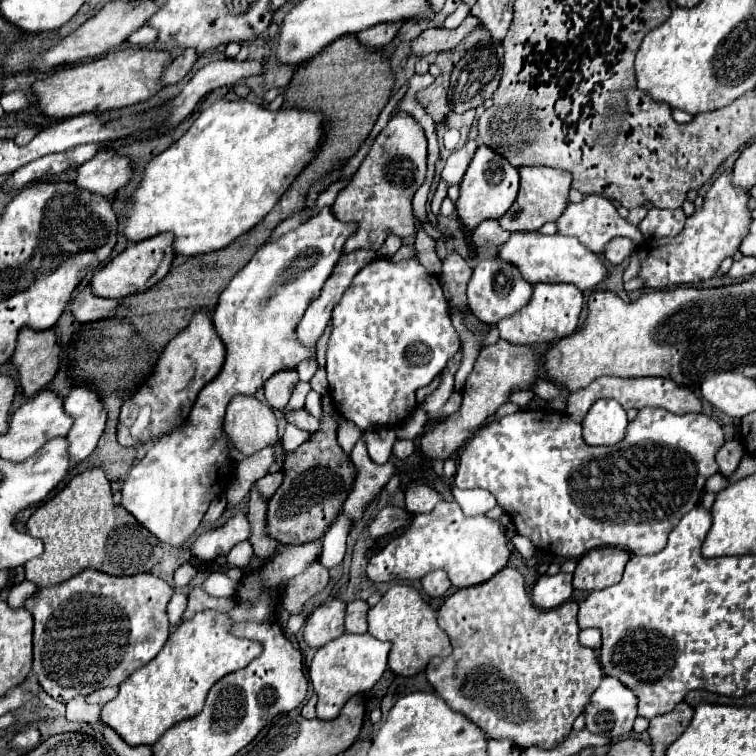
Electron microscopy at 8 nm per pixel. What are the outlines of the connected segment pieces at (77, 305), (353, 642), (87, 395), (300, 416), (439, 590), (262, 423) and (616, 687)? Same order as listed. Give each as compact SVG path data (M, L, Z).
M84 287L82 291L76 293L76 297L72 299L72 315L76 321L80 323L88 323L88 321L98 321L104 317L114 315L118 301L112 299L102 299L98 295L94 295L88 287Z
M344 633L338 639L320 647L308 669L312 687L318 695L318 705L316 705L318 719L324 719L324 721L336 719L340 709L350 697L370 691L386 671L388 651L390 651L390 643L378 641L368 633L364 635Z
M72 389L70 395L64 397L64 411L74 419L74 425L66 435L68 455L72 461L80 463L94 451L104 431L106 409L94 391Z
M292 409L292 411L284 411L284 419L292 425L296 425L298 429L306 429L306 431L316 431L318 429L318 421L306 411L306 409Z
M432 571L422 579L422 589L430 597L442 597L450 589L450 579L444 571Z
M236 395L224 417L224 433L244 455L278 443L276 417L270 405L264 405L254 395Z
M604 677L584 709L586 729L616 739L632 731L638 699L614 677Z

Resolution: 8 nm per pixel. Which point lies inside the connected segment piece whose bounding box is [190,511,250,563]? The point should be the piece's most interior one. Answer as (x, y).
(212, 544)

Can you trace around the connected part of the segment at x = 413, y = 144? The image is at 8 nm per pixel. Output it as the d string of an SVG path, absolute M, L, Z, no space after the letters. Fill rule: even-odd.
M396 113L370 145L360 169L350 183L338 193L332 213L340 221L356 221L358 231L346 241L344 253L358 249L378 251L388 235L408 237L416 233L412 213L412 197L426 175L426 135L420 123L410 113Z

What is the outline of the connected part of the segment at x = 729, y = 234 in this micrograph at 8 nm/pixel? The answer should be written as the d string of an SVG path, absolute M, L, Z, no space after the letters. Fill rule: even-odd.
M732 169L722 171L708 193L704 195L704 203L696 209L688 219L684 229L676 237L660 237L646 239L636 255L640 259L638 279L644 281L646 289L668 289L676 285L696 285L716 275L720 263L726 257L732 257L744 235L750 229L752 217L748 209L750 195L732 183Z

